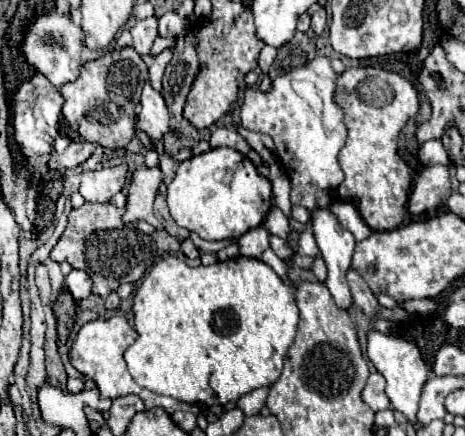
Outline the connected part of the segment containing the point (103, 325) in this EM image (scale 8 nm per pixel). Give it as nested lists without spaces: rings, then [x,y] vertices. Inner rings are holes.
[[[113,316],[109,320],[93,320],[89,324],[85,324],[79,334],[77,334],[77,340],[73,342],[73,350],[69,354],[69,360],[71,364],[81,372],[85,374],[85,378],[91,378],[95,380],[99,392],[103,398],[119,398],[119,396],[127,396],[127,394],[137,394],[143,402],[145,402],[145,410],[151,410],[151,408],[165,408],[169,414],[177,412],[177,410],[189,410],[193,414],[199,414],[201,410],[197,406],[189,406],[189,404],[183,404],[175,398],[169,398],[169,396],[161,396],[161,394],[155,394],[155,392],[149,392],[141,386],[137,386],[131,378],[131,374],[127,372],[127,366],[125,366],[125,360],[123,360],[123,352],[135,342],[137,338],[137,332],[135,328],[123,318],[123,316]]]

